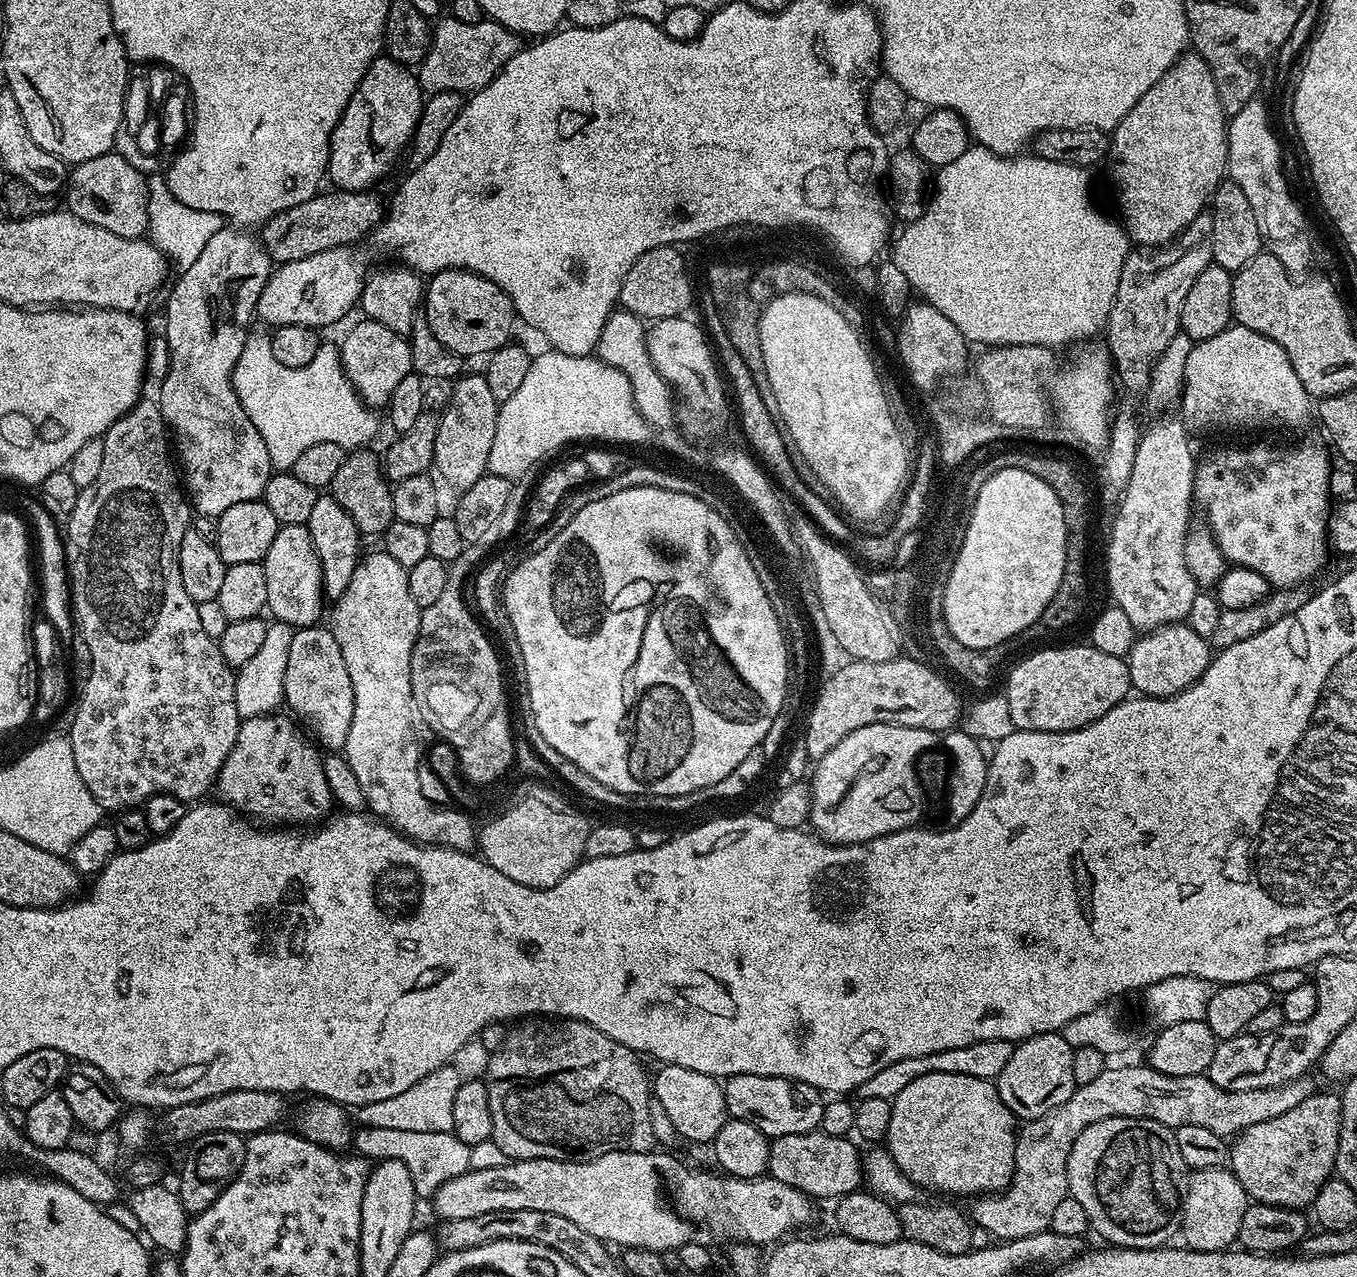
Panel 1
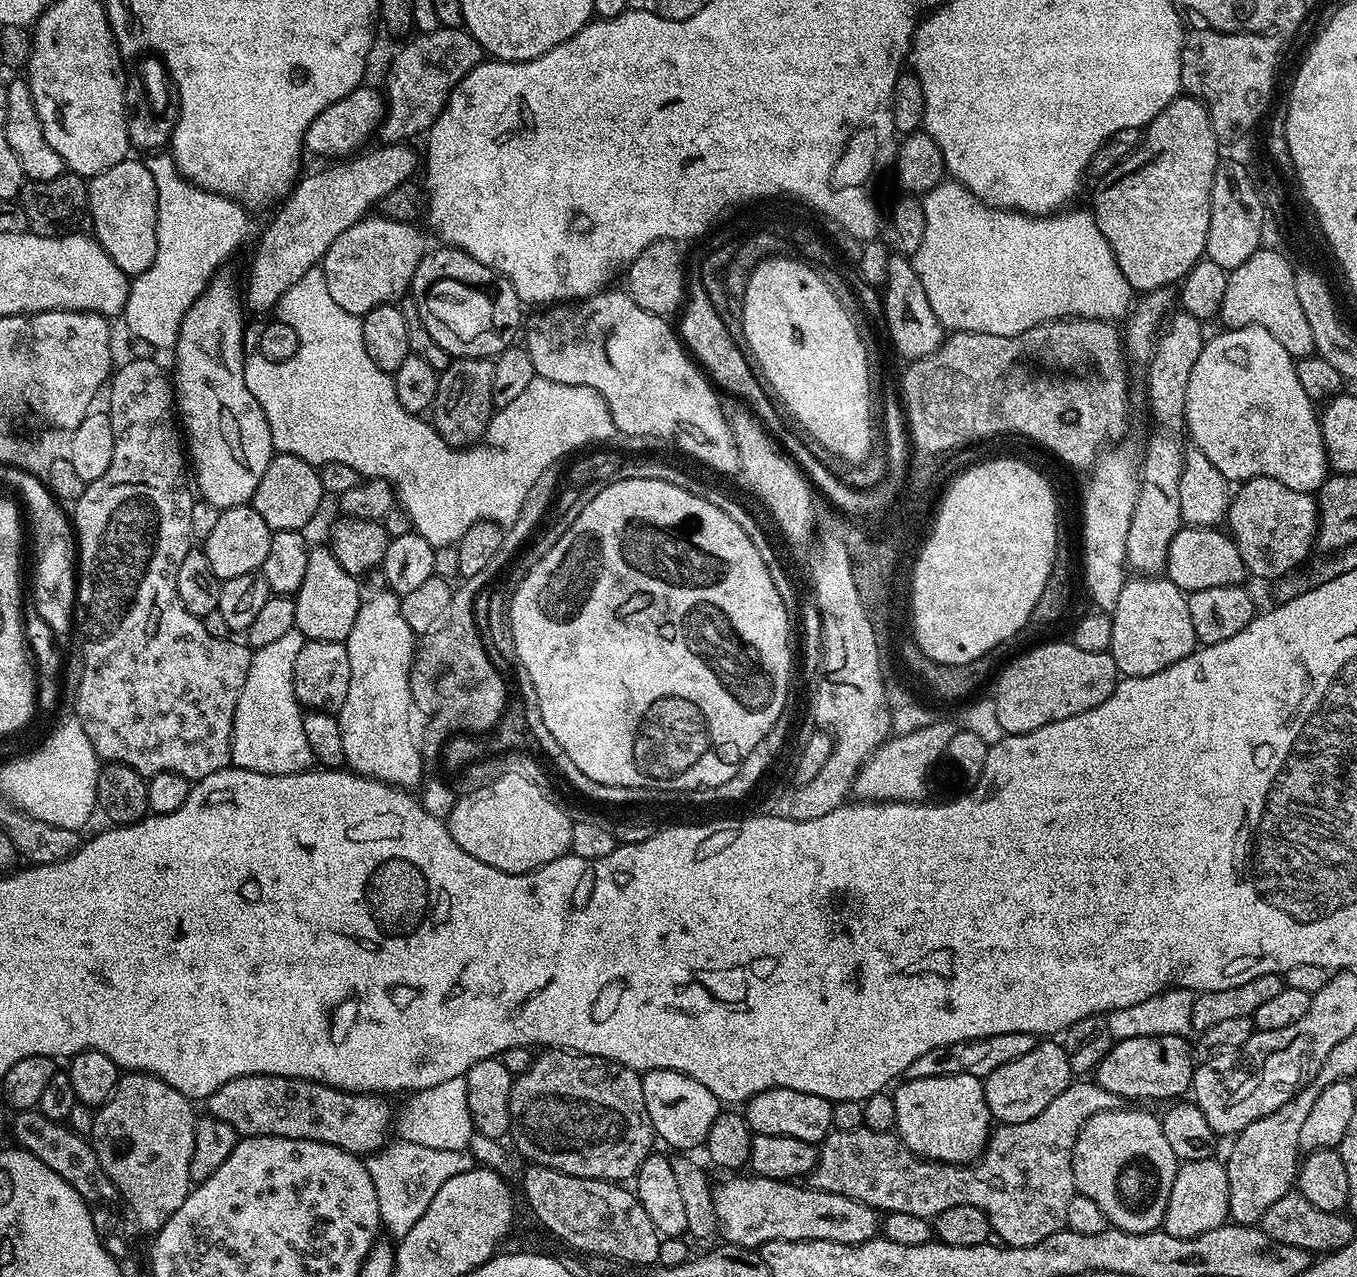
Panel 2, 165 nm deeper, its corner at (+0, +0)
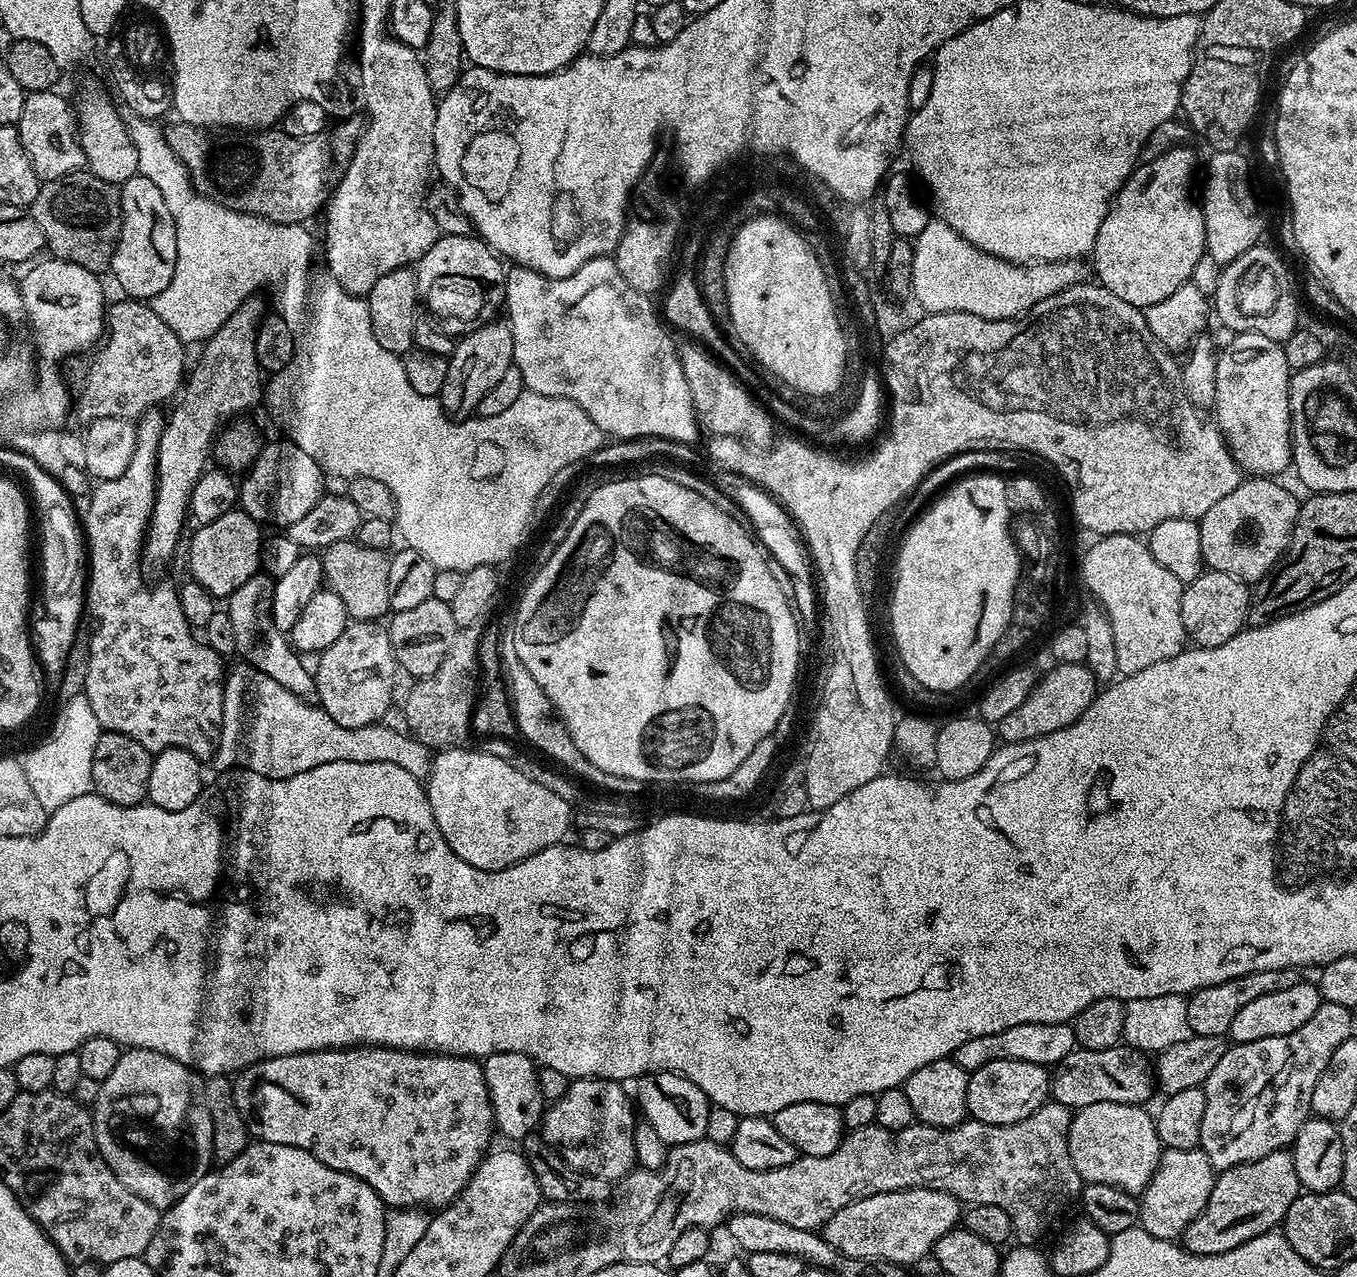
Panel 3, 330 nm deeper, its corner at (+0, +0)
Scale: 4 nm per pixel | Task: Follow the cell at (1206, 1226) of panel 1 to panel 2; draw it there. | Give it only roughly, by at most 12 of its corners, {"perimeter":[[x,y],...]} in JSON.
{"perimeter":[[1219,1159],[1177,1167],[1162,1231],[1194,1238],[1229,1219]]}

